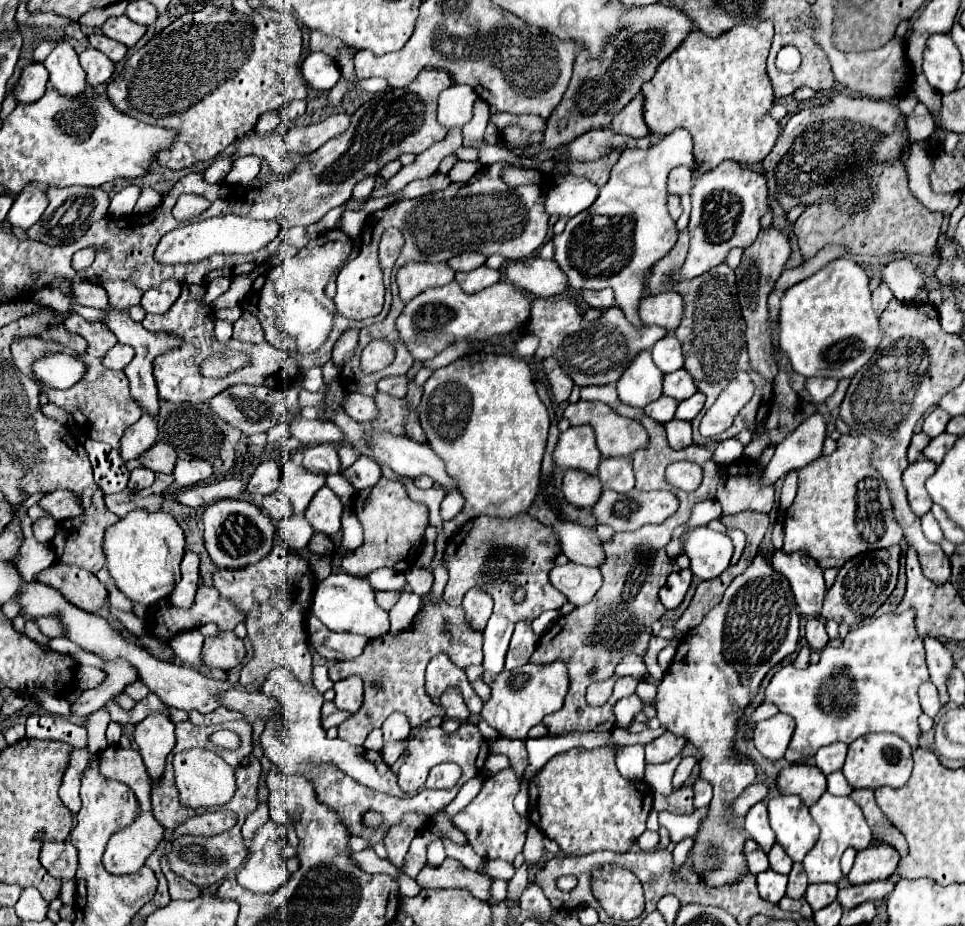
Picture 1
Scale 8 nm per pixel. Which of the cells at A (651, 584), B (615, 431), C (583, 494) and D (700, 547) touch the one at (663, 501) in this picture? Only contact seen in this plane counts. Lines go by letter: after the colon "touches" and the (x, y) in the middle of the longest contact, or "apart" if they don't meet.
A: touches (654, 523)
B: apart
C: touches (598, 498)
D: apart

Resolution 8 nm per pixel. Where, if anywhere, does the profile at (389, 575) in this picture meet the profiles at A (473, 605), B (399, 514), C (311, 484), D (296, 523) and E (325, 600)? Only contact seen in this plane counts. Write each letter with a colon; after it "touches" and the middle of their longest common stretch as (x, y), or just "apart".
A: apart
B: touches (383, 567)
C: apart
D: apart
E: touches (369, 583)

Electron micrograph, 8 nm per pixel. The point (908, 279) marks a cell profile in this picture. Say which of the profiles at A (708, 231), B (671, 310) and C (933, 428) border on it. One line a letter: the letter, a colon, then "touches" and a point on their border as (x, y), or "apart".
A: apart
B: apart
C: apart

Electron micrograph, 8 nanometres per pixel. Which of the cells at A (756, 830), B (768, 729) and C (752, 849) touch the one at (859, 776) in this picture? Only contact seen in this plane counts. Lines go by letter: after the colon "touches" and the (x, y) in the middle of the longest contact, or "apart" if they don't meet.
A: apart
B: apart
C: apart

